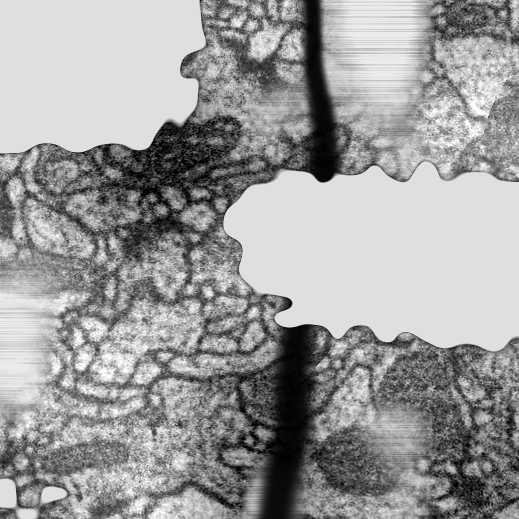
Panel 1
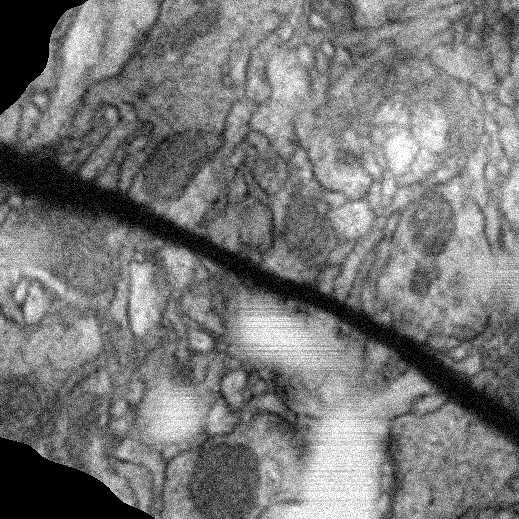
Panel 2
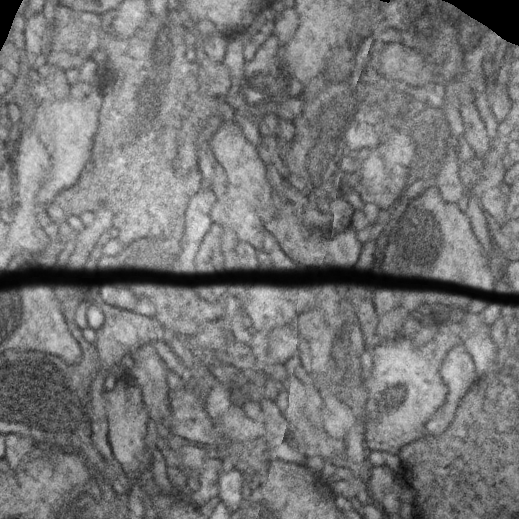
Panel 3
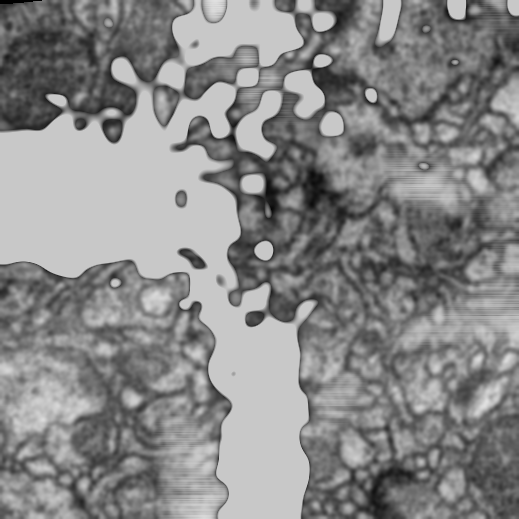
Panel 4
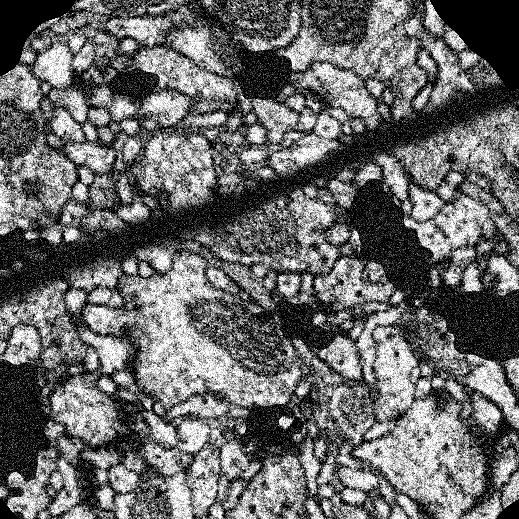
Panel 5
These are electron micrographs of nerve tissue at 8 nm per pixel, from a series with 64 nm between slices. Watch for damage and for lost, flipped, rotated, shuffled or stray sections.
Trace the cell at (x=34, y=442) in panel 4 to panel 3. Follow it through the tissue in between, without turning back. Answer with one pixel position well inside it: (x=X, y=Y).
(x=286, y=26)

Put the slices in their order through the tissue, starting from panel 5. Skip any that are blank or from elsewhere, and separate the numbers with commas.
5, 1, 3, 2, 4

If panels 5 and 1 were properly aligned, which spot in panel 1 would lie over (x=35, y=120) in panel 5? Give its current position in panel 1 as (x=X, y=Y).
(x=505, y=159)

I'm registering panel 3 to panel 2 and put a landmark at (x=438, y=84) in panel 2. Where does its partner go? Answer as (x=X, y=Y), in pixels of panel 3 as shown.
(x=397, y=96)

